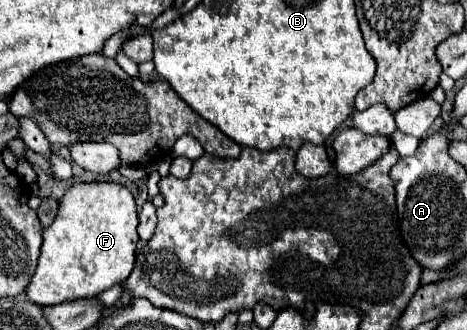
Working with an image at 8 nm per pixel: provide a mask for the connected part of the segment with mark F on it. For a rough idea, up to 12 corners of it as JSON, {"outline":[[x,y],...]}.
{"outline":[[81,182],[43,230],[25,290],[39,306],[129,278],[137,208],[115,182]]}

